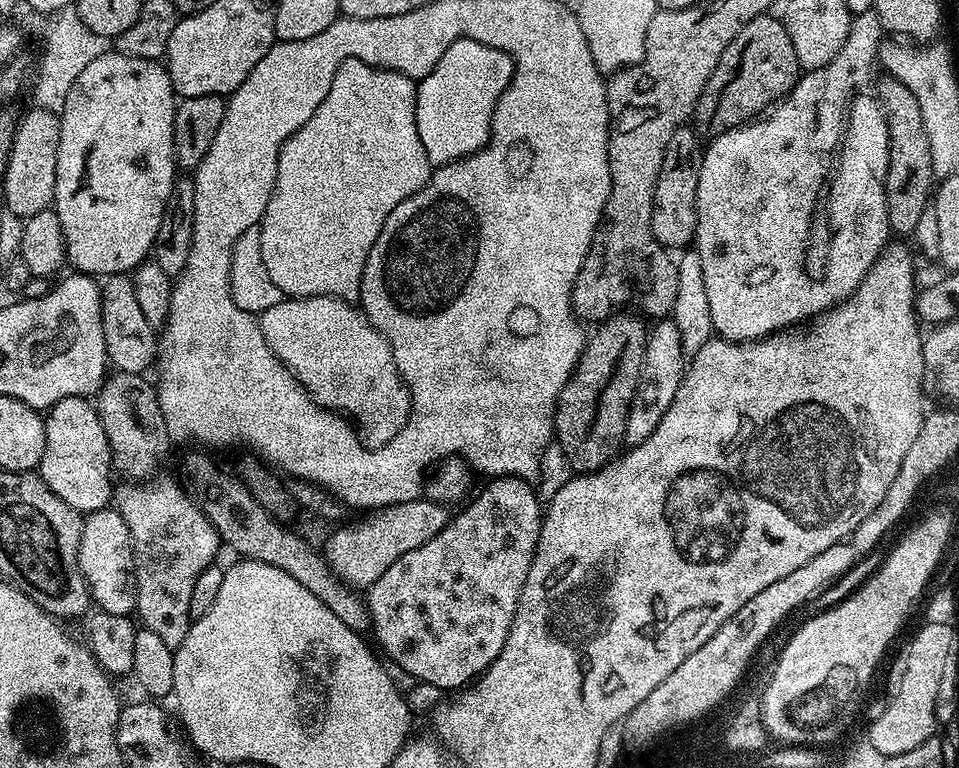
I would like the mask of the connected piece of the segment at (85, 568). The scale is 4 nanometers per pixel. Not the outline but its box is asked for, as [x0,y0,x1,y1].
[78,506,135,616]

